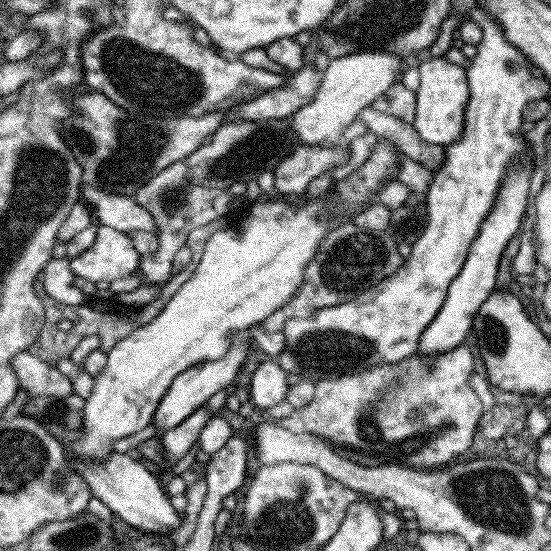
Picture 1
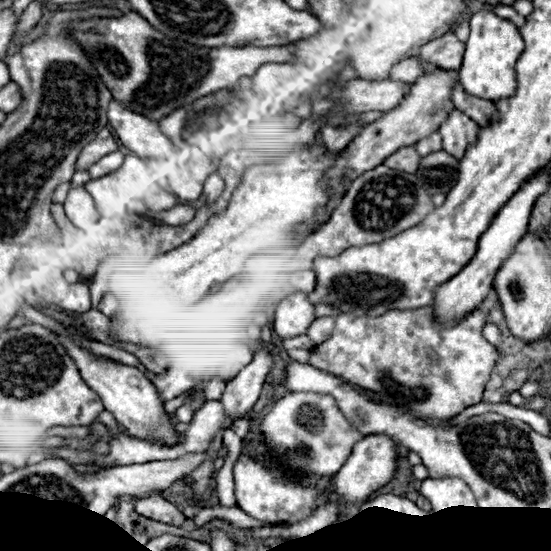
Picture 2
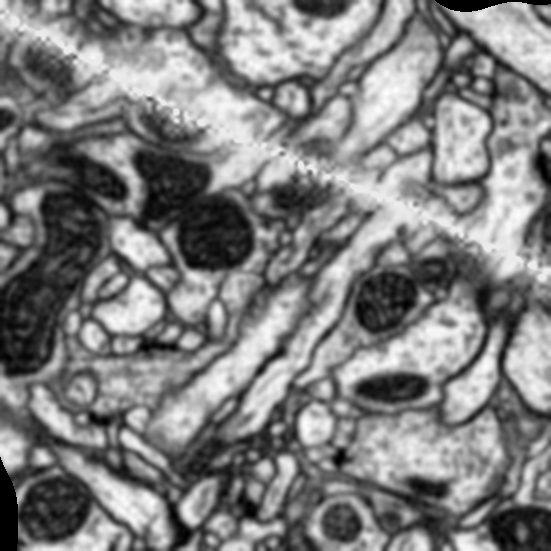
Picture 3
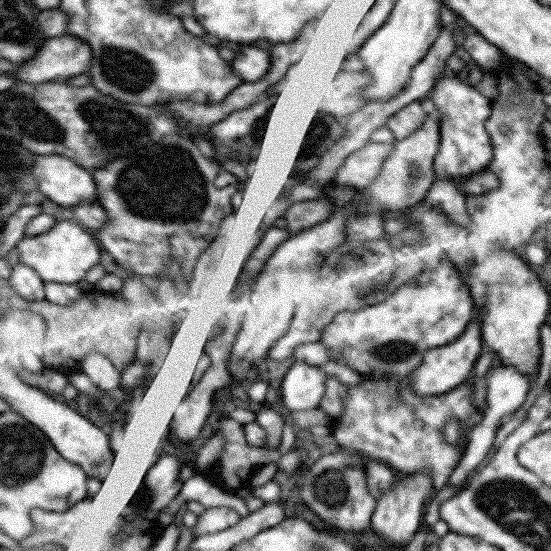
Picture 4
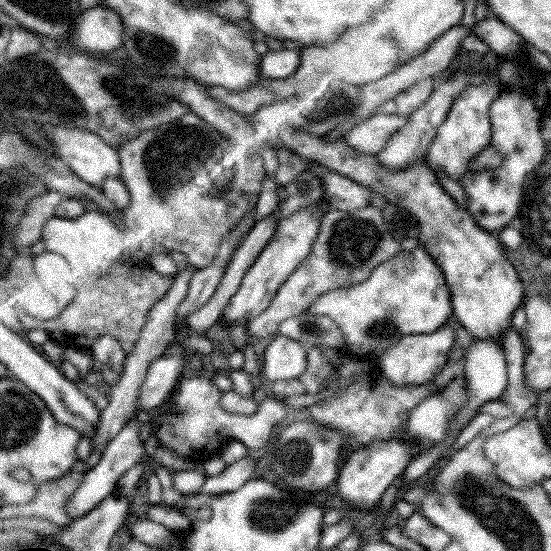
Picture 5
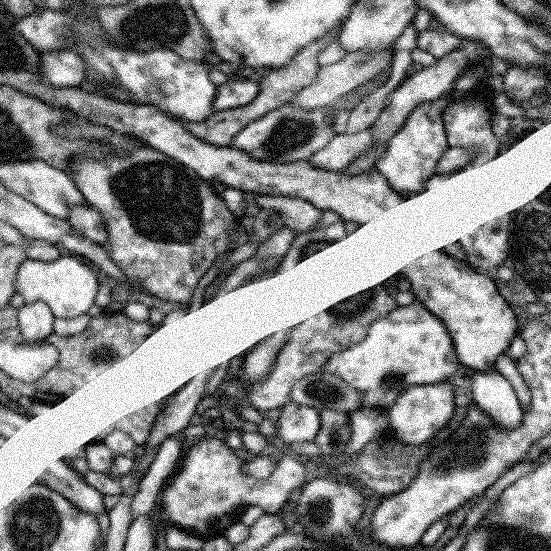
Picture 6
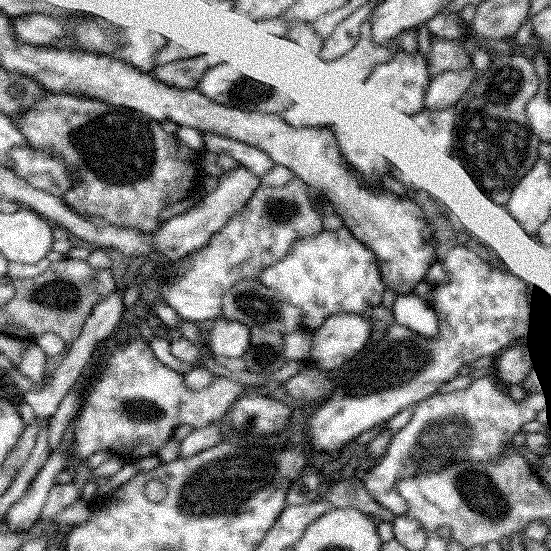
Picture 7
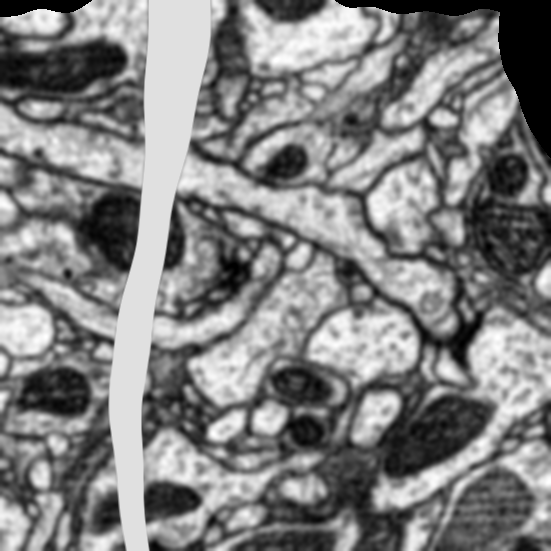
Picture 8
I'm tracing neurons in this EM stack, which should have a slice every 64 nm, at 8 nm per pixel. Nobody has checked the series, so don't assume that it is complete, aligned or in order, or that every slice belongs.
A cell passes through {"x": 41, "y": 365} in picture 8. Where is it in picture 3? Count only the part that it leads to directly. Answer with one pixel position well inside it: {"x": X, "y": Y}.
{"x": 122, "y": 345}

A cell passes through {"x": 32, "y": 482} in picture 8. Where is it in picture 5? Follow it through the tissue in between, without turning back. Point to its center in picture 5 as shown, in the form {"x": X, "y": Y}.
{"x": 84, "y": 362}

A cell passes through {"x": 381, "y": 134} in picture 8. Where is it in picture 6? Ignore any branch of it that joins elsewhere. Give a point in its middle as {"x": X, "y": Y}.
{"x": 337, "y": 155}

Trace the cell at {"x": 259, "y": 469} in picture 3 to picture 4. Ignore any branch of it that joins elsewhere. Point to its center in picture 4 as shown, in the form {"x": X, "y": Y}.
{"x": 256, "y": 435}

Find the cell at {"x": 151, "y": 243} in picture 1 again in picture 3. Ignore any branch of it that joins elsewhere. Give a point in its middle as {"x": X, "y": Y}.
{"x": 166, "y": 278}

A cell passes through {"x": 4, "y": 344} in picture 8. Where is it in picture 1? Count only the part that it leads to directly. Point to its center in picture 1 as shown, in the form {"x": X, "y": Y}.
{"x": 113, "y": 257}

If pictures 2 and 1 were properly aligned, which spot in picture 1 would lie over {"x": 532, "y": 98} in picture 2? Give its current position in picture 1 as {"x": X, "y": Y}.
{"x": 488, "y": 142}

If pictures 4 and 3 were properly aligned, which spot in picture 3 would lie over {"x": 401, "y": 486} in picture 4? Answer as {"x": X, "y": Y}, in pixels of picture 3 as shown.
{"x": 416, "y": 518}

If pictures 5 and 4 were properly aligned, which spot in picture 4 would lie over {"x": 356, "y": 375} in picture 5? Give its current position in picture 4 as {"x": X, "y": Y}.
{"x": 380, "y": 396}

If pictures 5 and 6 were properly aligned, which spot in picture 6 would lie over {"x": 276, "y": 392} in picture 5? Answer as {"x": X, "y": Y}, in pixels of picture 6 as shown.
{"x": 289, "y": 455}

